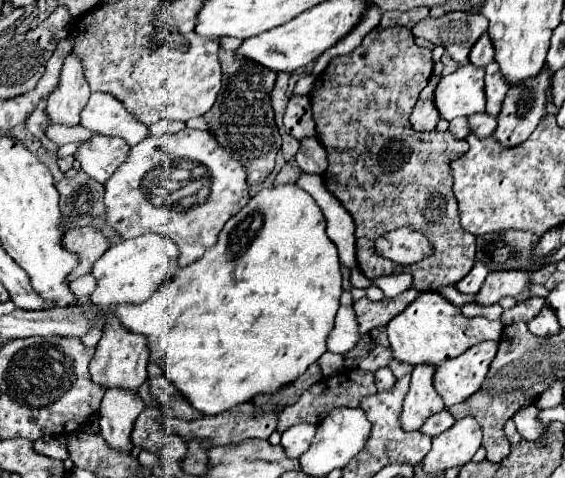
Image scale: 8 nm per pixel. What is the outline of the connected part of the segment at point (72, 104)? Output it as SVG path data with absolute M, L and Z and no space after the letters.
M69 54L61 70L61 82L47 100L45 114L49 116L49 124L77 126L81 120L79 114L85 108L89 94L91 90L83 78L81 60L75 54Z

